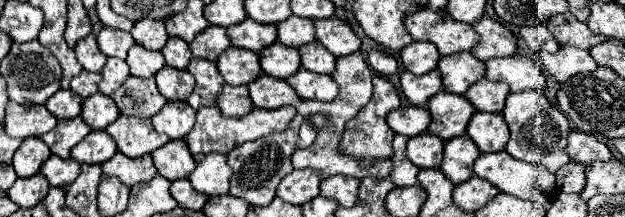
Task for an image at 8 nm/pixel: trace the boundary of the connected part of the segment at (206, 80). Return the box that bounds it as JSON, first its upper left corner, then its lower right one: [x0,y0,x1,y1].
[187,58,223,110]

